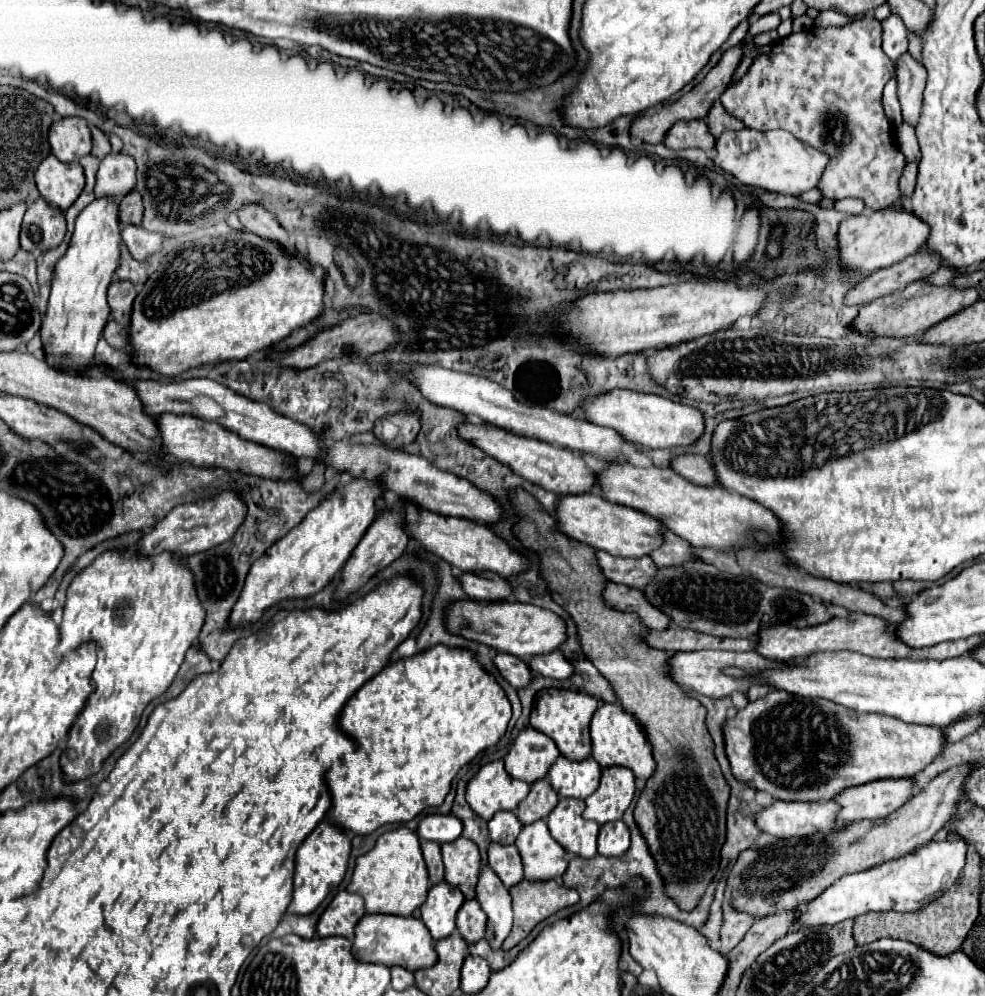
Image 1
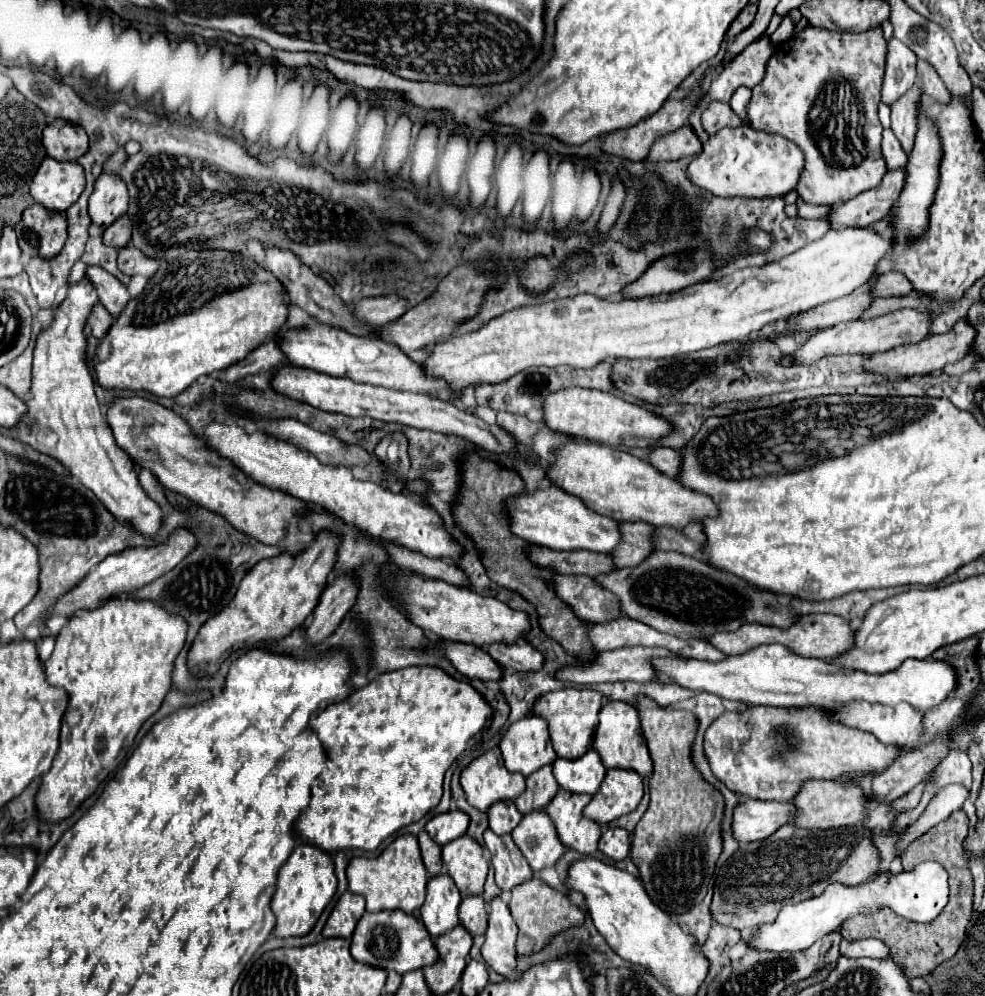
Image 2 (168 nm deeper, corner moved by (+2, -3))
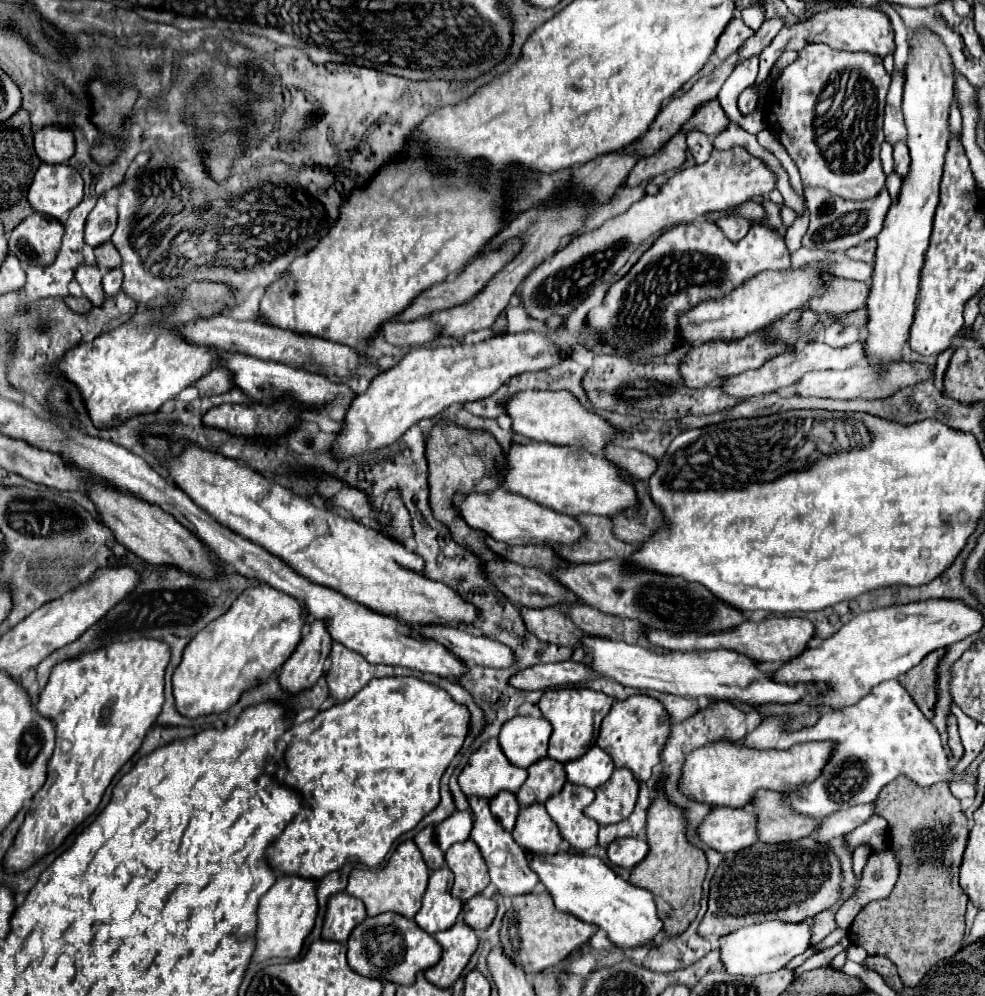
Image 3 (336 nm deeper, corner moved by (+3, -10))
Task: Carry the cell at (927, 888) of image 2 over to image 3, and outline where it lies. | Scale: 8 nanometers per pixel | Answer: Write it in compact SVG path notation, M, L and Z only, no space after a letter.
M780 920L760 922L754 926L740 928L728 936L722 936L718 940L718 946L720 946L720 960L728 974L754 978L760 974L776 972L794 956L806 952L806 948L810 946L810 926L806 922L804 924L780 924Z

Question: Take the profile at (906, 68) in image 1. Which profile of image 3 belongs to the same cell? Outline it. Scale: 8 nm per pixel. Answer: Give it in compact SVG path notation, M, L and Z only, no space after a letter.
M906 142L894 144L894 172L904 180L910 172L910 154Z

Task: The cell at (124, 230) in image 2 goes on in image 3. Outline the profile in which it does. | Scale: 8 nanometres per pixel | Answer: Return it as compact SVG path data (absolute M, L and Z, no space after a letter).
M104 244L100 248L94 250L96 252L96 264L102 270L112 270L120 266L120 256L116 256L116 248L112 248L112 244Z

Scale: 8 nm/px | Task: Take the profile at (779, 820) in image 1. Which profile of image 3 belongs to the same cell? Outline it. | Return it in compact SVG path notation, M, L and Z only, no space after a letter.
M712 808L698 826L698 838L726 854L748 848L756 840L756 814L750 808Z

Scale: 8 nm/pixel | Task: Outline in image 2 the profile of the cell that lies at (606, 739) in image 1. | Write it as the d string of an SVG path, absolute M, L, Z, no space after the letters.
M607 701L601 711L599 711L599 725L595 729L593 737L593 749L601 755L601 761L607 769L619 767L619 769L633 769L641 777L647 777L653 773L653 761L647 751L645 737L641 733L639 717L633 705L623 703L623 701Z

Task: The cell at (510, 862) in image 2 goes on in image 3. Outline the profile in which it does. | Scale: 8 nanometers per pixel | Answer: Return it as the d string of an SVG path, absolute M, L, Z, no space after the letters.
M468 796L468 804L472 808L474 814L474 828L472 828L472 840L478 844L488 868L490 868L490 880L496 886L496 890L500 894L508 894L508 896L518 896L518 894L530 894L534 890L534 886L538 884L538 876L528 868L528 860L526 860L526 852L520 844L516 844L516 840L512 838L512 832L506 832L502 828L502 824L494 818L494 814L490 812L490 800L488 798L480 798L480 796Z

